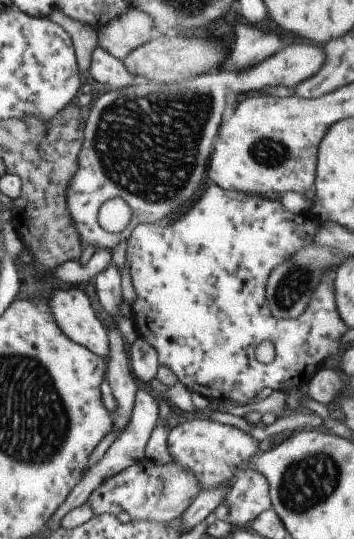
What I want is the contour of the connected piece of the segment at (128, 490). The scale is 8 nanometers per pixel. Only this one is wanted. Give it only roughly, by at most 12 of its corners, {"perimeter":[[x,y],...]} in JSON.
{"perimeter":[[140,462],[106,478],[94,515],[168,523],[201,492],[192,471]]}

